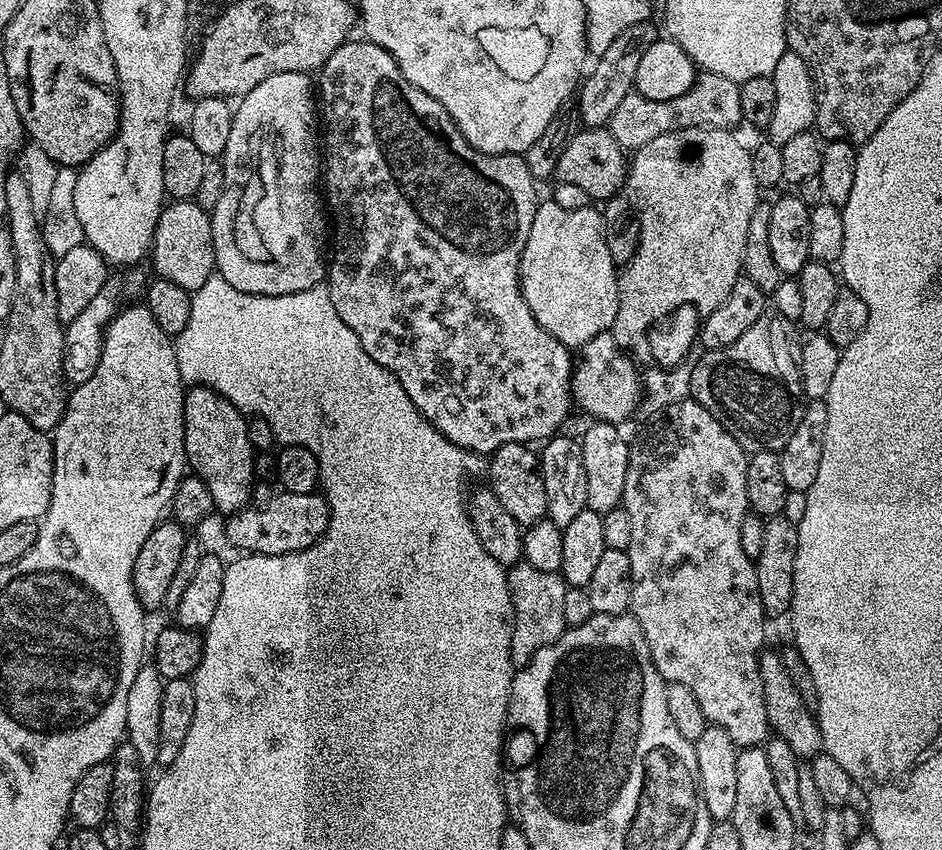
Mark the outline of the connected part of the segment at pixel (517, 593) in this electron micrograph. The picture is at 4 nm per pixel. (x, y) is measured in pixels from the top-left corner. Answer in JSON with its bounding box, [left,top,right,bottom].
[507,563,568,670]

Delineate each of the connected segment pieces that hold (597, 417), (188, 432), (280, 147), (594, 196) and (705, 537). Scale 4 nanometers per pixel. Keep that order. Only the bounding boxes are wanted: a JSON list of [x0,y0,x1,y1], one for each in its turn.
[[571,331,642,425],[184,384,256,514],[210,72,326,296],[555,127,629,202],[622,398,769,749]]

